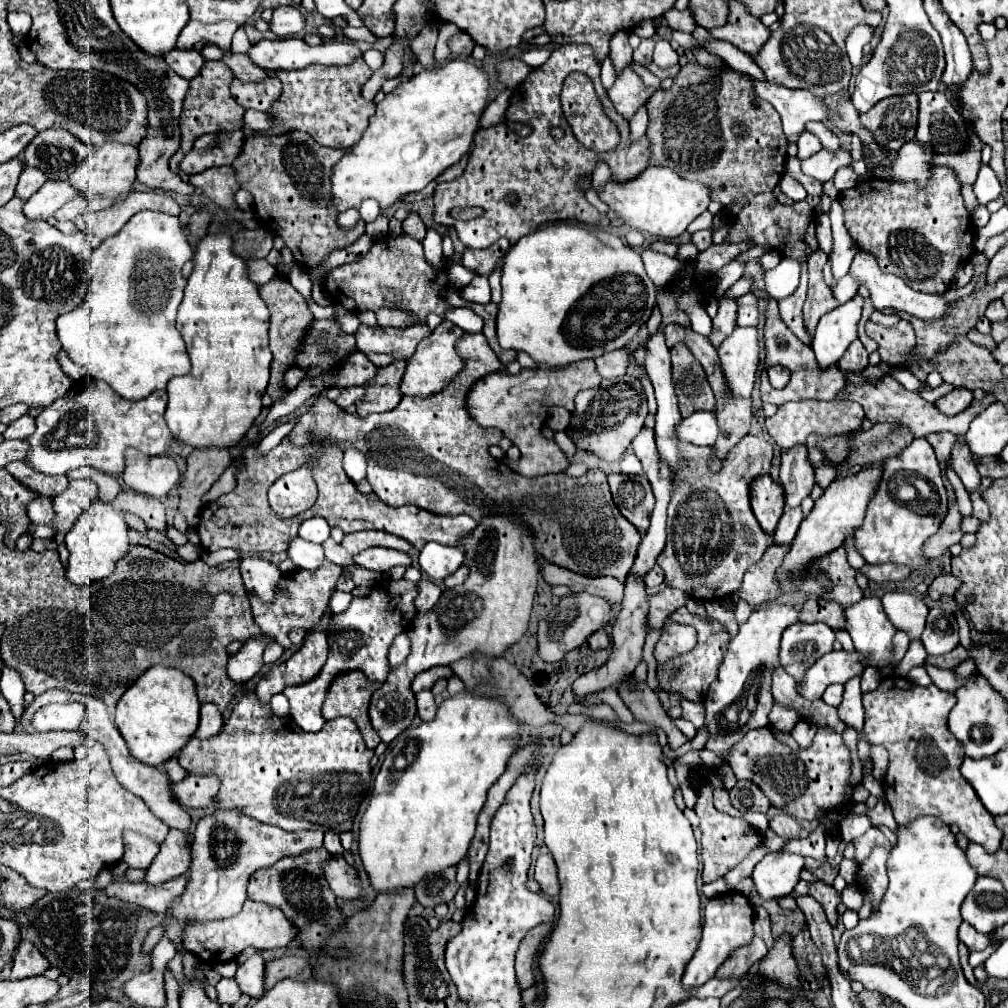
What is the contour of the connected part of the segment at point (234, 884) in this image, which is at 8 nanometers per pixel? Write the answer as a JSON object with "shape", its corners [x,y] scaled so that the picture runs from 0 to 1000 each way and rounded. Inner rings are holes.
{"shape":[[[213,804],[197,813],[191,827],[191,857],[186,867],[186,879],[178,895],[172,895],[168,907],[180,917],[207,915],[227,911],[239,905],[245,891],[245,875],[257,861],[265,861],[281,849],[291,849],[307,841],[320,839],[320,825],[293,823],[285,825],[275,819],[257,817],[239,806]]]}

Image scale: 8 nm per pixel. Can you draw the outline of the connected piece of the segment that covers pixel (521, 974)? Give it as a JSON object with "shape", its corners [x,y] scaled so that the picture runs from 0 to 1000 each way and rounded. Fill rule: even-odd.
{"shape":[[[535,917],[527,925],[523,925],[519,935],[515,937],[515,942],[511,946],[511,966],[513,966],[513,974],[517,982],[523,982],[531,974],[529,972],[531,950],[533,950],[537,935],[541,933],[541,927],[545,925],[547,925],[547,917]]]}

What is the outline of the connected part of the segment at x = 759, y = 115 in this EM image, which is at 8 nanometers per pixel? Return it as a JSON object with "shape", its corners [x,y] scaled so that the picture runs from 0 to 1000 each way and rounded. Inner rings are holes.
{"shape":[[[684,62],[668,77],[664,89],[654,89],[644,97],[642,111],[642,135],[646,139],[644,165],[662,165],[680,179],[691,179],[703,185],[705,198],[717,206],[739,198],[739,204],[727,214],[729,220],[723,224],[719,240],[735,242],[743,238],[747,244],[759,244],[761,248],[771,248],[775,254],[795,260],[795,282],[785,296],[773,298],[773,310],[785,329],[797,341],[805,343],[807,333],[797,321],[795,306],[801,290],[801,256],[811,248],[811,214],[799,198],[778,203],[767,194],[769,181],[775,179],[781,157],[781,137],[769,107],[759,99],[751,99],[743,79],[723,65],[705,69]],[[729,121],[737,125],[743,123],[743,131],[729,137]]]}

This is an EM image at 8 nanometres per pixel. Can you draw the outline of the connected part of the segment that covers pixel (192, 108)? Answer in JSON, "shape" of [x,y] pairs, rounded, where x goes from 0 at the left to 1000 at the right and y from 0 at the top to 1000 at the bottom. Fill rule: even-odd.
{"shape":[[[219,60],[203,62],[201,67],[197,69],[197,73],[188,79],[188,89],[186,89],[186,93],[182,97],[182,109],[180,109],[180,115],[178,115],[180,145],[168,159],[168,167],[172,171],[178,171],[180,159],[184,157],[186,151],[189,151],[193,137],[197,137],[199,133],[221,131],[221,129],[239,129],[243,109],[231,99],[231,95],[227,91],[229,79],[231,79],[231,71]]]}

